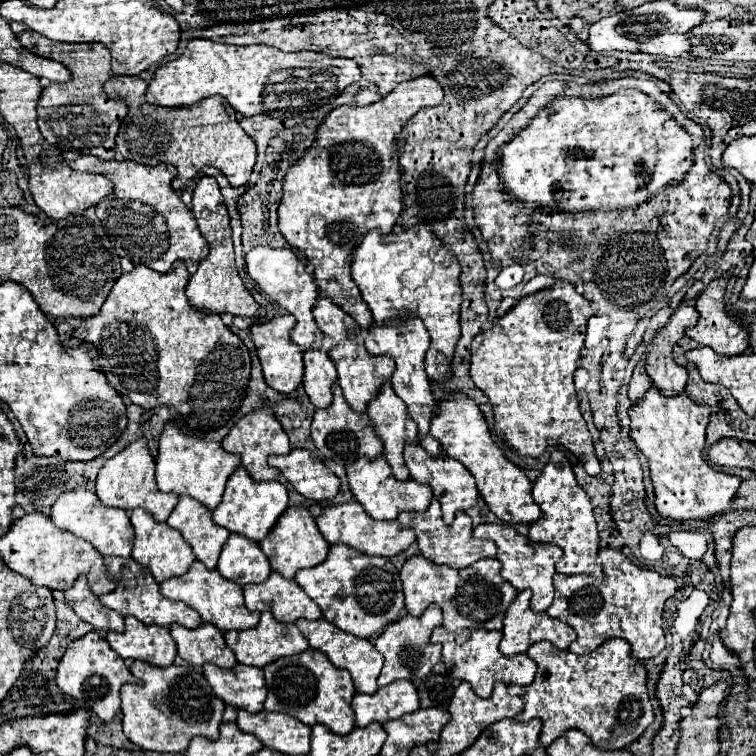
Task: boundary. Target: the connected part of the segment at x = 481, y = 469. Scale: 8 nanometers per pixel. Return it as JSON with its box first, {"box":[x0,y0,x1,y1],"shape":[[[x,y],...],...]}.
{"box":[429,394,541,526],"shape":[[[455,394],[449,400],[441,402],[435,418],[431,420],[429,434],[435,440],[439,440],[443,452],[449,458],[459,460],[473,474],[481,498],[499,520],[503,520],[509,526],[515,526],[515,524],[533,524],[535,520],[541,518],[541,510],[531,498],[529,478],[523,474],[523,470],[511,464],[497,448],[497,444],[491,440],[487,422],[477,404],[473,404],[461,394]]]}

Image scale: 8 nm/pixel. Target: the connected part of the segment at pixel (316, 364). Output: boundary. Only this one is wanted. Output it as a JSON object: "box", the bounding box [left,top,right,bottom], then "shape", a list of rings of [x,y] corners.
{"box":[303,350,337,408],"shape":[[[307,350],[305,356],[305,376],[303,388],[315,408],[329,408],[331,390],[337,384],[337,372],[329,356],[321,350]]]}

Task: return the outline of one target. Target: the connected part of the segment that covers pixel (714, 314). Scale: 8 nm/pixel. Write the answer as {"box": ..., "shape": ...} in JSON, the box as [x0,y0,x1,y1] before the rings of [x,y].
{"box":[687,274,749,356],"shape":[[[725,274],[719,280],[713,280],[697,298],[697,312],[699,312],[699,322],[693,330],[687,330],[687,336],[691,336],[693,340],[697,340],[701,346],[709,346],[713,348],[717,354],[723,354],[723,356],[733,356],[733,354],[743,354],[747,344],[749,344],[749,332],[747,328],[743,328],[731,314],[729,310],[725,308],[725,282],[729,280],[729,274]]]}

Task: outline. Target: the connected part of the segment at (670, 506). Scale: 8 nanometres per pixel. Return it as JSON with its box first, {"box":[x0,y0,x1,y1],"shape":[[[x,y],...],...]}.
{"box":[629,388,741,522],"shape":[[[651,388],[643,400],[629,410],[631,438],[649,460],[655,506],[663,518],[707,522],[725,514],[735,500],[741,478],[713,470],[701,452],[709,414],[709,408],[695,404],[687,394],[665,398],[657,388]]]}

